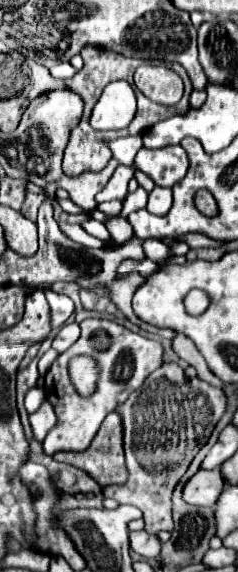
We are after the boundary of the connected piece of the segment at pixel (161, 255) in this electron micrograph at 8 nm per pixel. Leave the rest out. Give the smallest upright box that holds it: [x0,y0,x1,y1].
[143,239,173,267]

